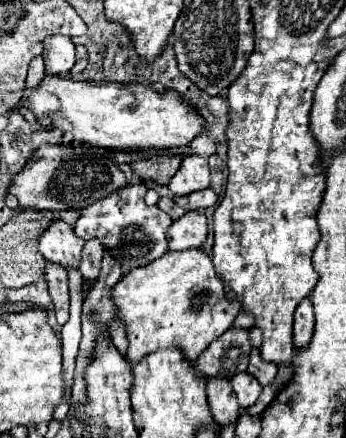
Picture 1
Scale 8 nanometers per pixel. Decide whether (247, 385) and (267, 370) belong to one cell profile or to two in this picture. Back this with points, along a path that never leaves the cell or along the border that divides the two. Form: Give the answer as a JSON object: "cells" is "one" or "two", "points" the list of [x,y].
{"cells":"two","points":[[247,372],[250,373],[250,375],[253,375],[259,381],[259,384],[263,388]]}

